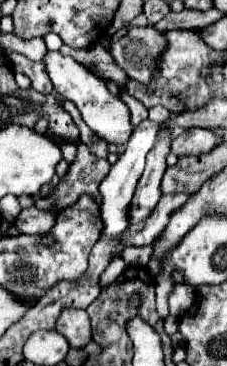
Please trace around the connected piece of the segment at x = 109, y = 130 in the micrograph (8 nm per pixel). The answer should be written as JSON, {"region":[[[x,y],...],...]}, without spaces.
{"region":[[[48,51],[48,55],[44,57],[44,63],[46,63],[48,75],[54,83],[54,89],[64,99],[70,99],[80,109],[86,125],[96,135],[100,135],[104,141],[114,143],[114,145],[126,145],[128,143],[128,137],[134,129],[130,123],[130,109],[126,107],[126,103],[118,95],[112,95],[106,89],[106,83],[100,77],[92,75],[86,67],[76,63],[72,57],[64,57],[58,51]]]}

